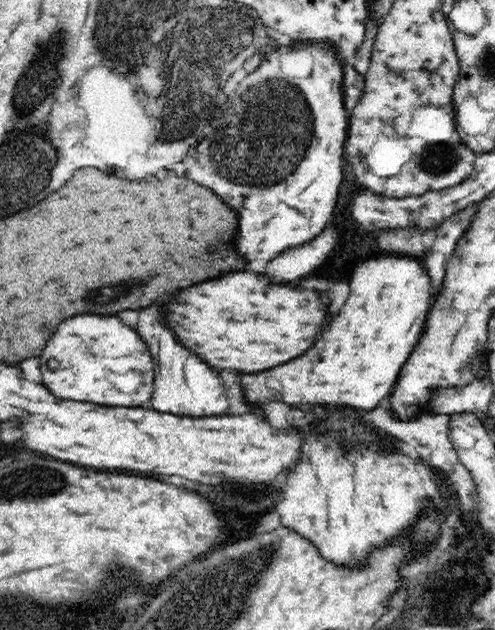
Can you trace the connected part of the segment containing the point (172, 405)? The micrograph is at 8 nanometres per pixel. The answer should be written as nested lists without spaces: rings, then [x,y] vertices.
[[[150,306],[140,312],[136,330],[148,344],[156,364],[154,398],[150,400],[152,408],[177,413],[178,416],[220,416],[228,412],[228,400],[218,372],[210,370],[208,364],[202,364],[202,360],[198,360],[198,356],[194,356],[188,348],[182,348],[182,344],[174,340],[174,332],[166,332],[166,328],[162,328],[162,320],[158,320],[158,306]]]

